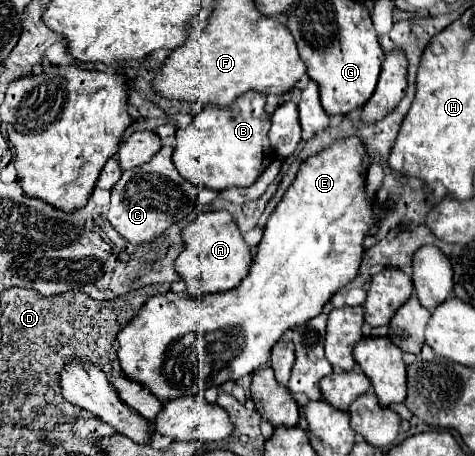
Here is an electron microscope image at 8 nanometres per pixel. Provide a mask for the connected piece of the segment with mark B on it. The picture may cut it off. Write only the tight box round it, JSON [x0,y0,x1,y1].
[174,90,276,192]

